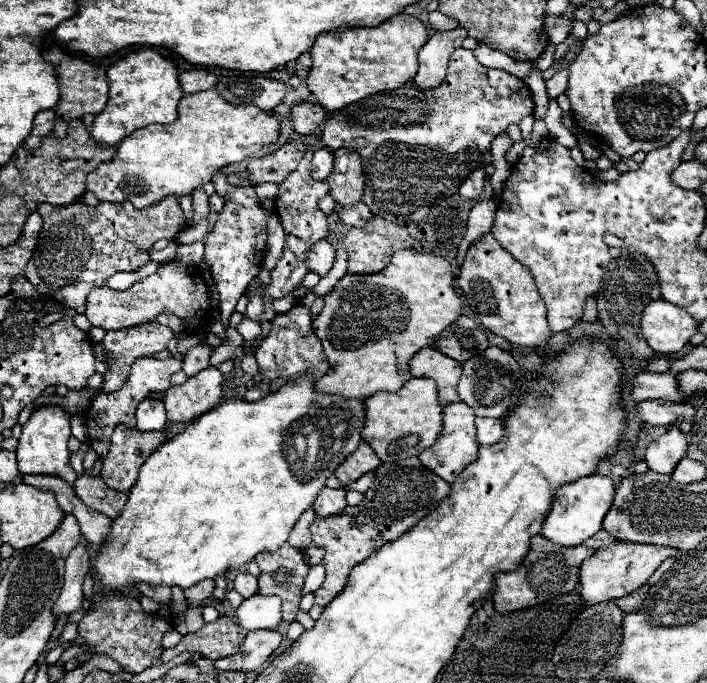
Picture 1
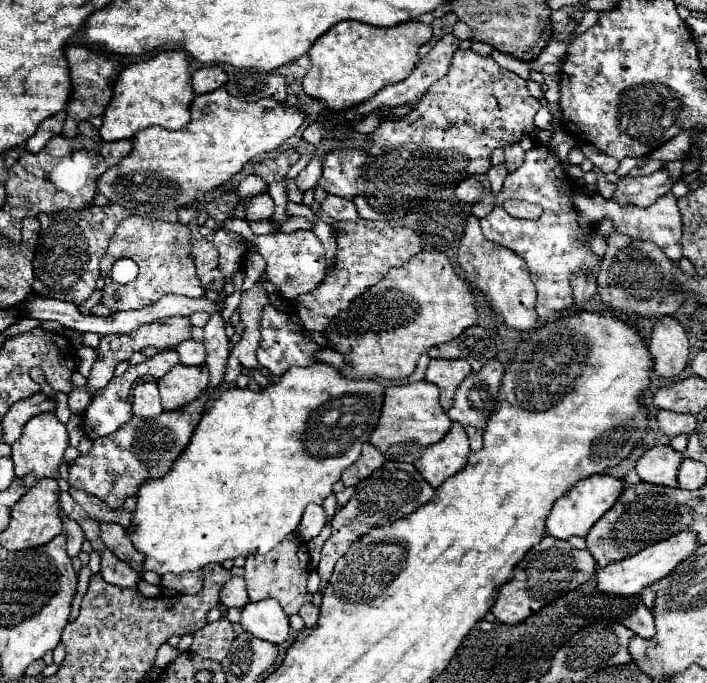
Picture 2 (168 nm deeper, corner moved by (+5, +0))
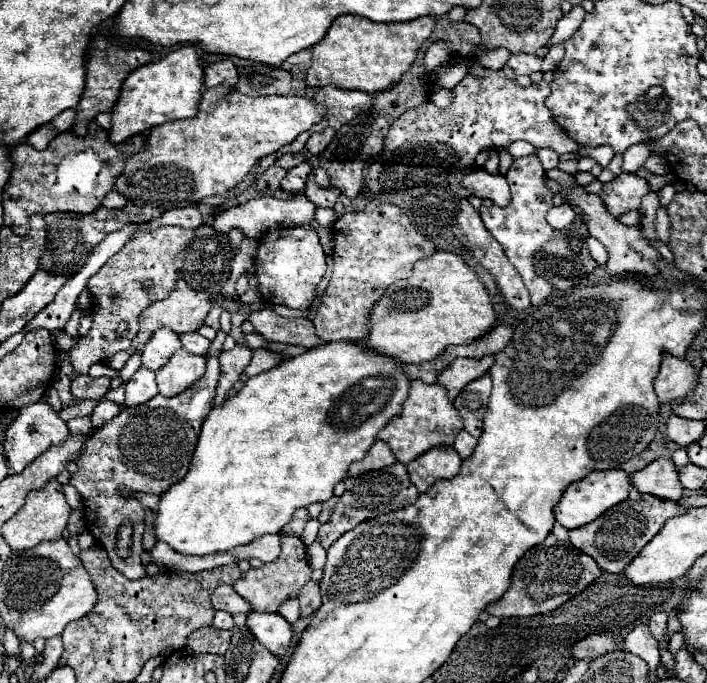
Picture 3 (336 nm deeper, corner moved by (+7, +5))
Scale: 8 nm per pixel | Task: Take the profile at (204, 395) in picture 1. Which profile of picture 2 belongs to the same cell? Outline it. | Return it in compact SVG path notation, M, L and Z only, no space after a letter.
M206 365L174 367L158 381L164 411L182 409L182 405L188 405L190 401L200 397L208 389L208 383L210 383L210 373Z

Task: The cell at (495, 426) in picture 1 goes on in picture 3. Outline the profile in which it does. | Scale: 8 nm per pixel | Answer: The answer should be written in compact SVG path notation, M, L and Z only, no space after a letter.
M462 430L462 432L458 432L452 448L456 448L456 452L458 452L460 458L468 458L468 456L474 452L476 442L478 442L478 440L476 440L472 434L468 434L466 430Z

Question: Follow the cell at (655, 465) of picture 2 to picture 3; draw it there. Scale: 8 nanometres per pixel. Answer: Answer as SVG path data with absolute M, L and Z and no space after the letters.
M658 458L650 466L632 474L632 486L640 494L652 494L662 500L680 500L684 488L672 460Z

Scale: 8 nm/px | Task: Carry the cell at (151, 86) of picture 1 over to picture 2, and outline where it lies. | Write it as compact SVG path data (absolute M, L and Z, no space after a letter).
M160 51L156 57L132 63L124 67L116 81L110 105L102 115L100 139L102 141L120 141L132 139L136 131L146 129L150 125L160 125L164 129L182 129L190 121L188 107L194 99L194 91L190 87L190 71L184 51Z

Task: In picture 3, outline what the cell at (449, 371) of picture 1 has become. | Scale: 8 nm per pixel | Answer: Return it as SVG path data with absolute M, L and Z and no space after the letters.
M484 356L480 360L456 358L452 362L452 366L446 368L438 376L438 384L442 384L448 390L450 400L454 400L466 384L470 384L476 378L480 378L480 374L484 376L484 372L488 372L492 364L494 364L494 356Z

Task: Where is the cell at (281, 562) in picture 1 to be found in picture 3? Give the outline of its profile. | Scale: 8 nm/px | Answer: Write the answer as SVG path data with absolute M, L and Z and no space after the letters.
M282 534L282 554L278 556L278 560L274 560L270 564L264 564L258 570L250 568L248 572L244 572L240 576L240 580L232 588L244 600L248 600L256 612L276 612L278 606L288 596L298 596L300 594L300 588L310 580L310 576L312 576L312 570L310 570L310 564L308 564L308 554L306 554L304 542L296 536Z

